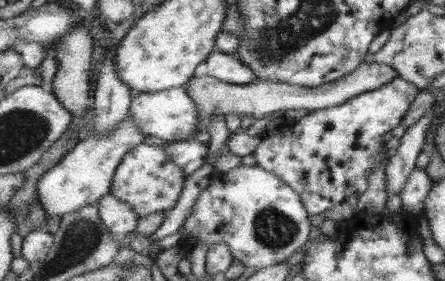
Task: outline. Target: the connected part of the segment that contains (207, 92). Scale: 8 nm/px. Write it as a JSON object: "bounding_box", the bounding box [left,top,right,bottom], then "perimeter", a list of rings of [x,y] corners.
{"bounding_box":[184,62,397,131],"perimeter":[[[361,62],[348,75],[312,88],[271,80],[257,80],[255,83],[247,83],[247,85],[233,85],[219,81],[207,74],[200,77],[192,76],[184,87],[185,94],[193,99],[197,114],[199,114],[197,125],[195,125],[196,131],[207,131],[211,115],[234,113],[246,122],[246,115],[250,115],[253,121],[279,109],[319,110],[345,103],[347,99],[351,99],[351,97],[355,97],[364,91],[375,89],[391,81],[395,76],[397,73],[389,65]]]}

